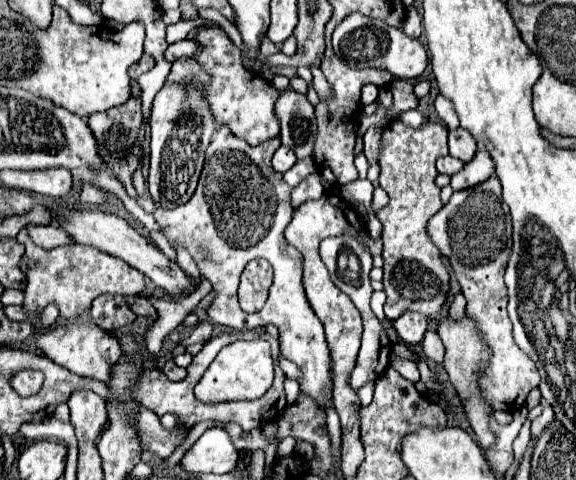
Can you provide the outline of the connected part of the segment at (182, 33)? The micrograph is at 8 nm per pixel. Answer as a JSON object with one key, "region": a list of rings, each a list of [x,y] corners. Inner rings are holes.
{"region":[[[196,18],[191,20],[191,22],[183,22],[183,20],[181,20],[181,22],[177,22],[175,26],[167,26],[167,42],[173,44],[173,42],[179,42],[179,40],[187,38],[187,34],[189,34],[193,28],[197,28],[197,26],[211,27],[213,24],[202,18]]]}

